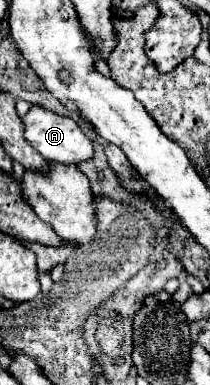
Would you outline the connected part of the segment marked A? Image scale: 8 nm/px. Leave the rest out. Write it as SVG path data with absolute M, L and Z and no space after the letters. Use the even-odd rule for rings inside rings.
M31 106L31 110L21 118L25 126L25 140L49 162L65 162L65 164L77 164L83 160L89 160L93 156L93 146L89 138L81 132L75 120L67 116L59 116L55 112L49 112L41 106Z

